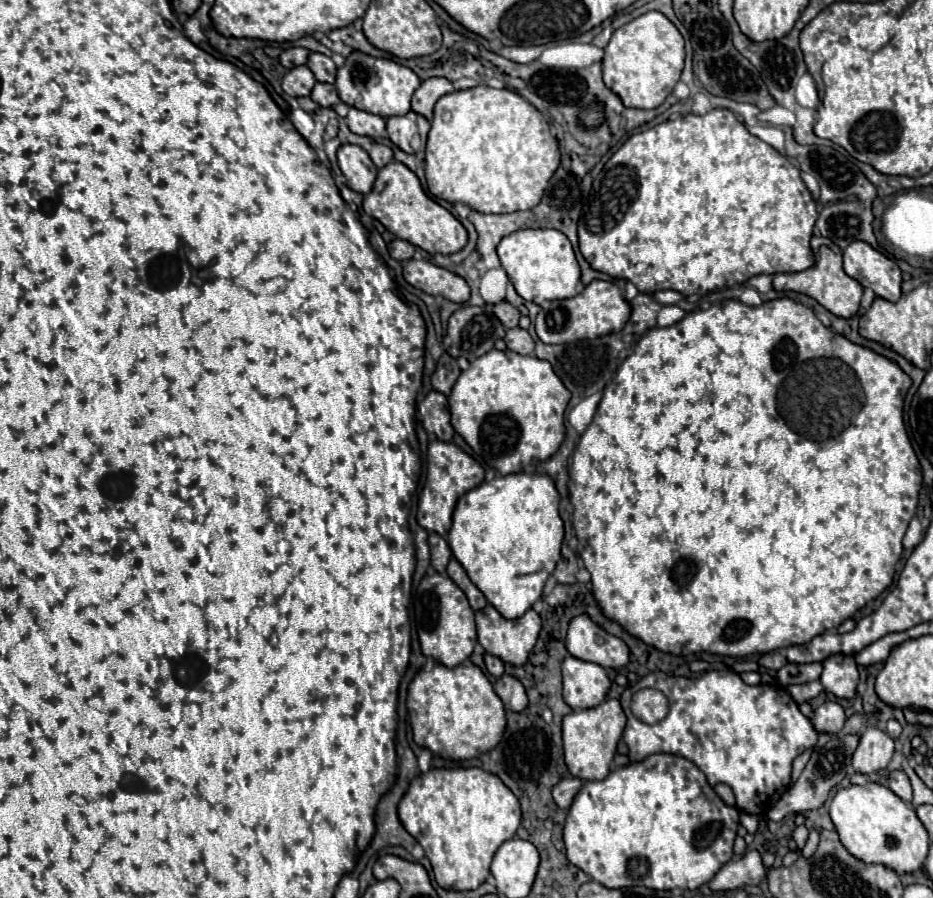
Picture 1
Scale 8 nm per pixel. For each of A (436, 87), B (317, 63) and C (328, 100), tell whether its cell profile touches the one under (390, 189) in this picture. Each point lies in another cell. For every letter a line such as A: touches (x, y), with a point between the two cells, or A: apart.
A: apart
B: apart
C: apart

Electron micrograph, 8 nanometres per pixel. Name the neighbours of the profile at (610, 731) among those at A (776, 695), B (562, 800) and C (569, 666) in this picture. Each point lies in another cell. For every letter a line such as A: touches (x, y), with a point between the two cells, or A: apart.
A: touches (625, 718)
B: touches (577, 777)
C: touches (590, 707)

